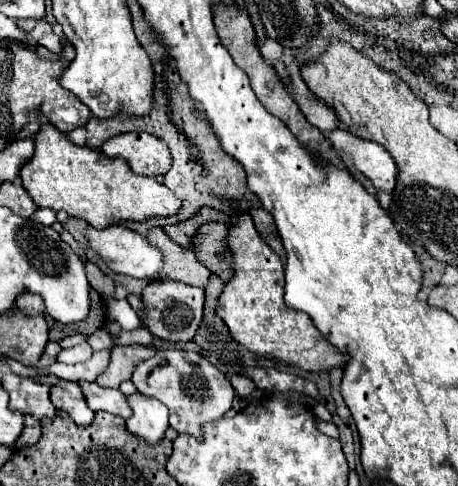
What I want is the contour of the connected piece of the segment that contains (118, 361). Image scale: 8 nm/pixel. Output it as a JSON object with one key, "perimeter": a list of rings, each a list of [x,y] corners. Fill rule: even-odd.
{"perimeter":[[[115,346],[111,350],[111,362],[107,370],[97,378],[97,384],[103,388],[119,388],[123,380],[129,380],[135,366],[151,356],[155,356],[157,348],[155,346]]]}

